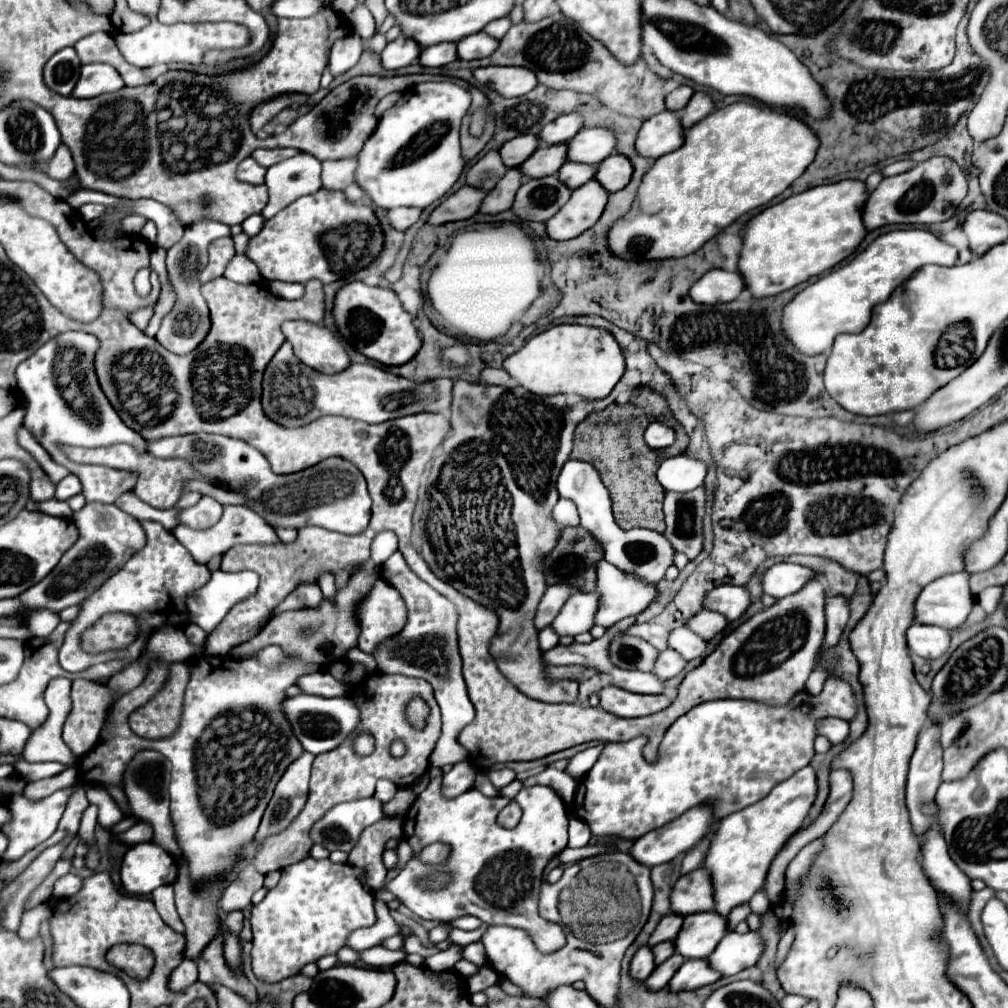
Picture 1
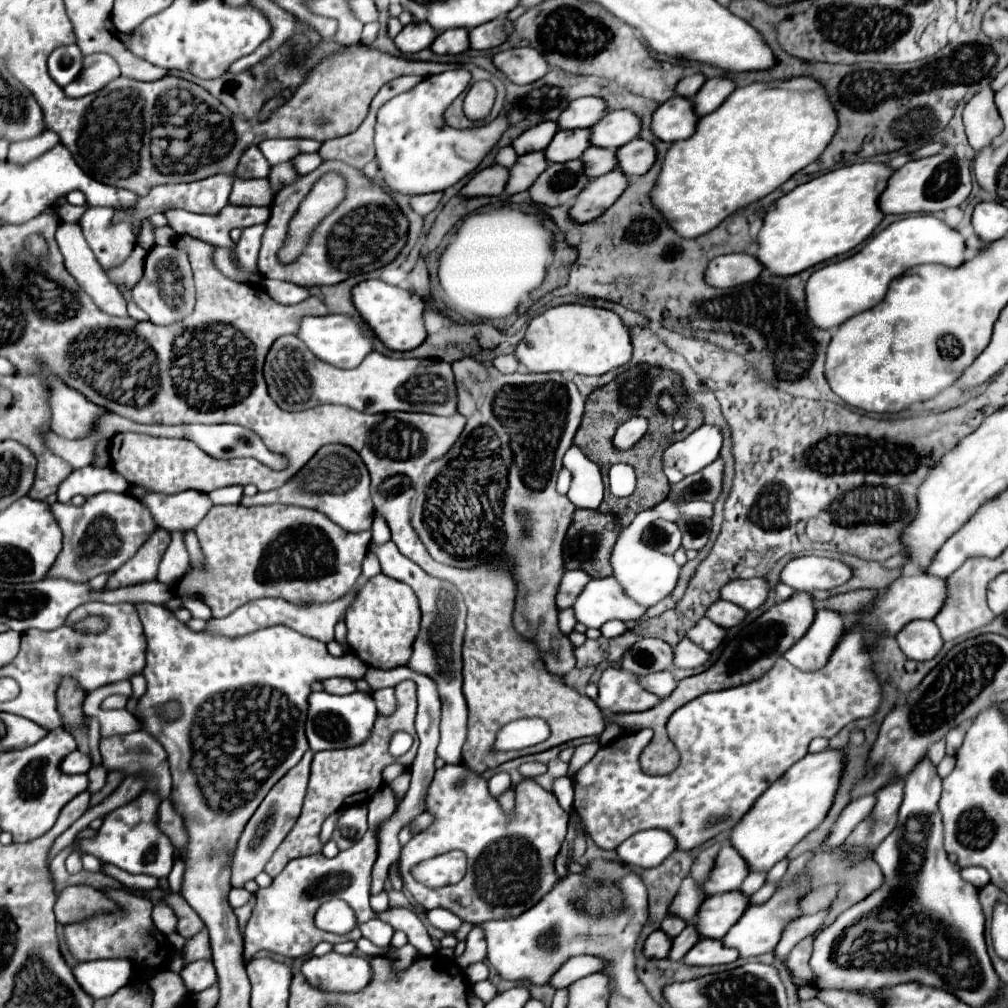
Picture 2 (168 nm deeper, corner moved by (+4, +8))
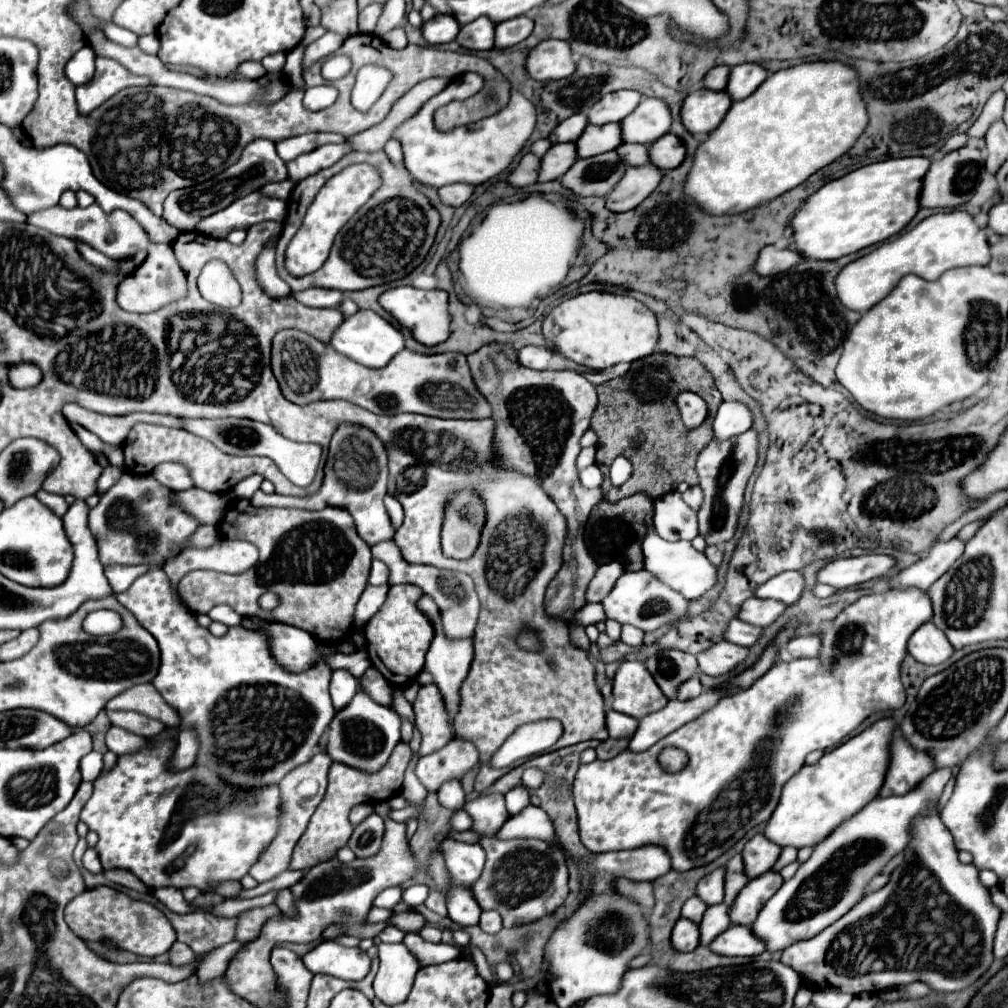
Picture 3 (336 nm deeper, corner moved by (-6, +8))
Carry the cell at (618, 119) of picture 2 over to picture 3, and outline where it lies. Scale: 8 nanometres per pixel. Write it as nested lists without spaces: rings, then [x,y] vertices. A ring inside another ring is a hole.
[[[648,97],[640,101],[638,109],[634,109],[628,117],[624,117],[624,121],[620,121],[622,141],[650,145],[658,137],[668,133],[670,123],[672,123],[672,117],[670,117],[668,105],[660,99]]]

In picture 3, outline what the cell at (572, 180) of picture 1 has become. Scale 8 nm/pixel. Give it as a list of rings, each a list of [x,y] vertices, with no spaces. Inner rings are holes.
[[[624,143],[624,145],[616,147],[616,153],[620,153],[620,157],[624,157],[624,161],[628,161],[630,167],[638,167],[638,165],[648,163],[648,147],[646,145]]]

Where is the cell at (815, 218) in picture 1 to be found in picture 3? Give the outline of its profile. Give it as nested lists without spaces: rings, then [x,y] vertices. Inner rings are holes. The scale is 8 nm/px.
[[[928,157],[886,159],[828,181],[788,221],[788,227],[794,231],[790,249],[804,259],[828,261],[856,253],[898,233],[918,211],[920,183],[930,163]]]

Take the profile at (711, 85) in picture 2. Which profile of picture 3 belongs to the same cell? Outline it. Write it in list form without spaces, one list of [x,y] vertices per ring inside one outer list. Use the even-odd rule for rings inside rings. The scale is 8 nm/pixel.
[[[744,63],[744,65],[736,65],[730,71],[728,83],[726,83],[726,93],[732,97],[732,101],[740,101],[746,99],[748,95],[752,95],[756,91],[756,87],[768,77],[766,69],[758,63]]]

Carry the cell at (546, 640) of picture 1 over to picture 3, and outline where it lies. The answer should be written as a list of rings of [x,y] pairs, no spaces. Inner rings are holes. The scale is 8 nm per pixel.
[[[586,603],[584,609],[580,613],[576,613],[576,617],[572,617],[572,621],[576,621],[578,625],[590,625],[590,623],[598,623],[604,621],[604,613],[602,613],[602,605],[600,603]]]

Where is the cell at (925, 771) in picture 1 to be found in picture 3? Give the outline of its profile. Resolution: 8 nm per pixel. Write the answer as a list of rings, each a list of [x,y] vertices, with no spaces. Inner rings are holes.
[[[930,805],[924,815],[914,817],[904,861],[892,871],[890,881],[880,891],[860,899],[844,917],[816,937],[796,941],[784,949],[780,961],[802,973],[808,981],[814,981],[818,989],[838,989],[850,995],[878,993],[914,981],[926,983],[934,993],[964,991],[974,985],[994,961],[992,941],[1000,913],[990,899],[990,891],[980,883],[978,869],[960,863],[952,833],[948,833],[948,827],[942,823],[938,805]]]

